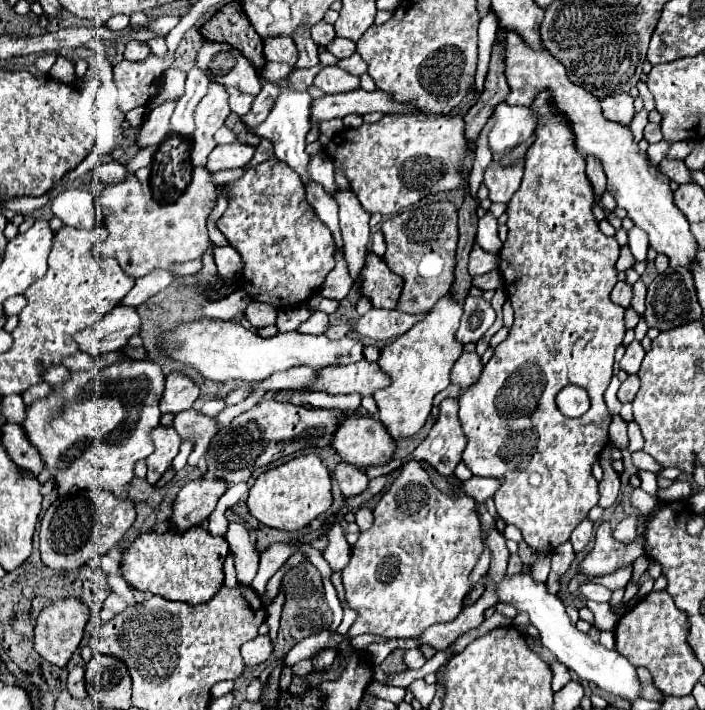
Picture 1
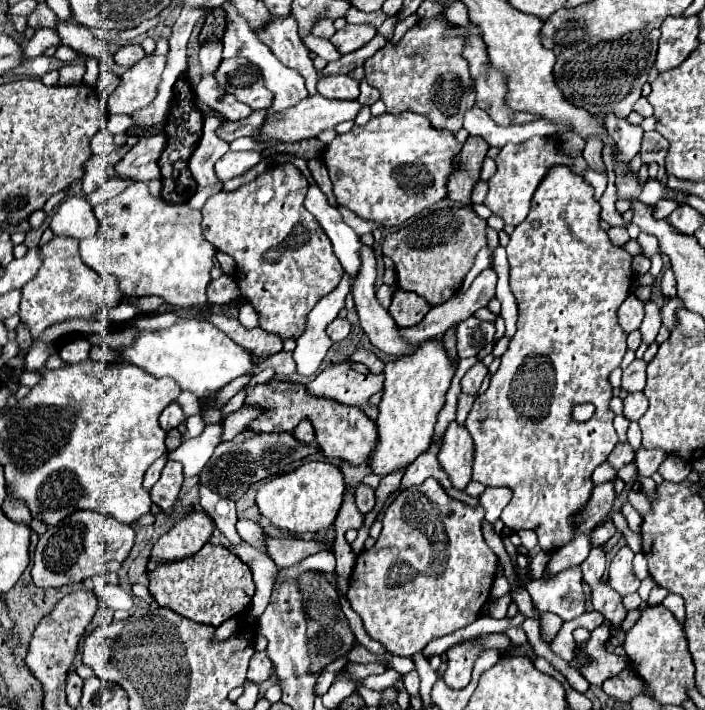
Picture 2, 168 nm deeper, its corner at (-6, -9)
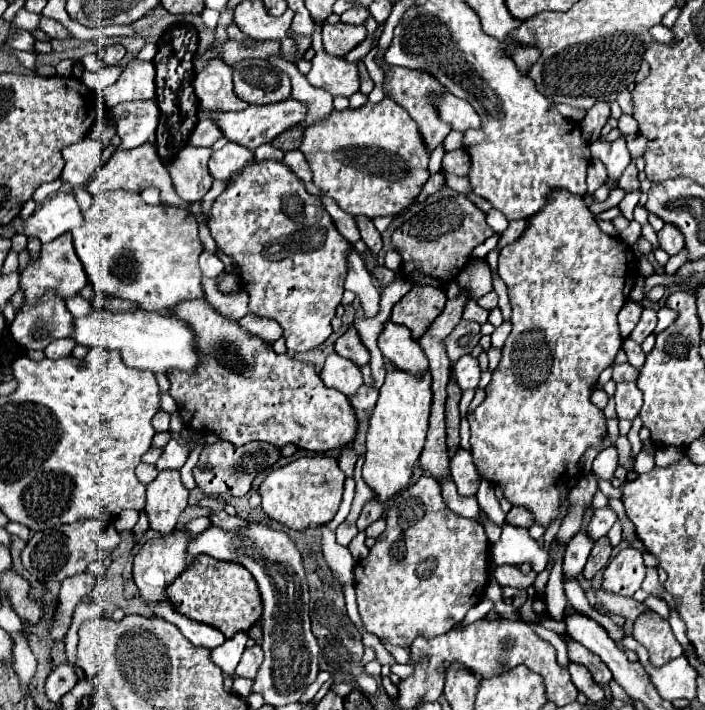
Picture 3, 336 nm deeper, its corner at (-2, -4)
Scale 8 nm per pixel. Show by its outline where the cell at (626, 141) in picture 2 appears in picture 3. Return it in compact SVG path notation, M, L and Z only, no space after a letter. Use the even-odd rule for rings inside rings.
M621 135L617 141L613 143L597 143L595 147L591 147L591 155L601 159L607 167L607 183L611 183L615 187L617 179L621 177L621 173L625 171L625 167L629 165L631 157L629 157L629 149L627 149L627 141L625 135Z

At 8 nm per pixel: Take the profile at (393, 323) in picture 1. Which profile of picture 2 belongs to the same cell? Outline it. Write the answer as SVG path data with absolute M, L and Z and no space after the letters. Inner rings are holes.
M491 268L483 270L473 280L467 292L457 292L447 302L433 306L421 324L411 326L409 330L401 330L401 334L405 334L409 342L413 342L415 346L429 338L441 338L449 328L473 316L475 310L487 306L489 300L495 298L495 284L497 284L495 270Z

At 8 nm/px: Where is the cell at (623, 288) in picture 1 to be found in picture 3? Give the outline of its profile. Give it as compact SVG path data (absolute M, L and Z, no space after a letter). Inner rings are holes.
M627 301L621 307L621 311L617 315L619 329L621 329L621 337L629 337L629 333L635 329L635 325L637 325L637 321L641 317L641 311L643 311L641 303L635 303L635 301Z

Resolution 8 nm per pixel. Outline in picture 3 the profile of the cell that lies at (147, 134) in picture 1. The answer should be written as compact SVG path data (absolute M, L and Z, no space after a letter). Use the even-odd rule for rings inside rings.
M145 143L139 145L137 149L117 149L111 159L107 163L103 163L95 175L95 179L89 183L89 191L93 195L103 195L107 191L115 191L115 189L129 189L129 191L143 191L147 187L157 187L161 191L161 203L165 205L175 205L175 207L189 207L187 201L183 201L181 197L177 197L171 177L167 173L167 169L163 167L155 145L153 143Z

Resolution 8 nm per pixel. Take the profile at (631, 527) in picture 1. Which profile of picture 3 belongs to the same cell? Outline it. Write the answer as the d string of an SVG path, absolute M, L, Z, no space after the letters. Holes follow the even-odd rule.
M625 547L607 563L603 573L603 589L631 597L641 587L643 577L643 553L633 547Z

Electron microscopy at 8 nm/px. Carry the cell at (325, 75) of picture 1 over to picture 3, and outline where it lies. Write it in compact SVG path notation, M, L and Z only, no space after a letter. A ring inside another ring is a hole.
M317 23L317 31L313 37L313 49L317 51L313 57L313 67L307 73L307 79L313 87L327 89L331 95L351 97L359 91L359 71L355 63L347 63L341 57L333 57L325 53L321 45L321 23Z

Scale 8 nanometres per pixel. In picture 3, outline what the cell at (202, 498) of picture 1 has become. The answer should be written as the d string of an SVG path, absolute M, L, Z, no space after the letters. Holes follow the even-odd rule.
M175 529L173 533L149 539L145 545L139 547L135 555L135 565L133 565L133 579L139 587L141 597L147 603L167 599L165 595L167 585L185 571L185 545L189 545L189 541L191 541L191 535L187 535L183 529Z

